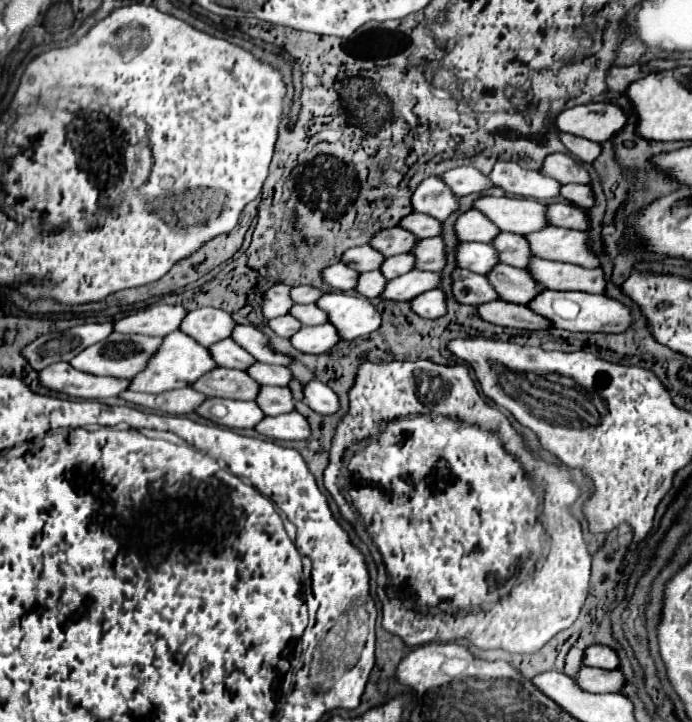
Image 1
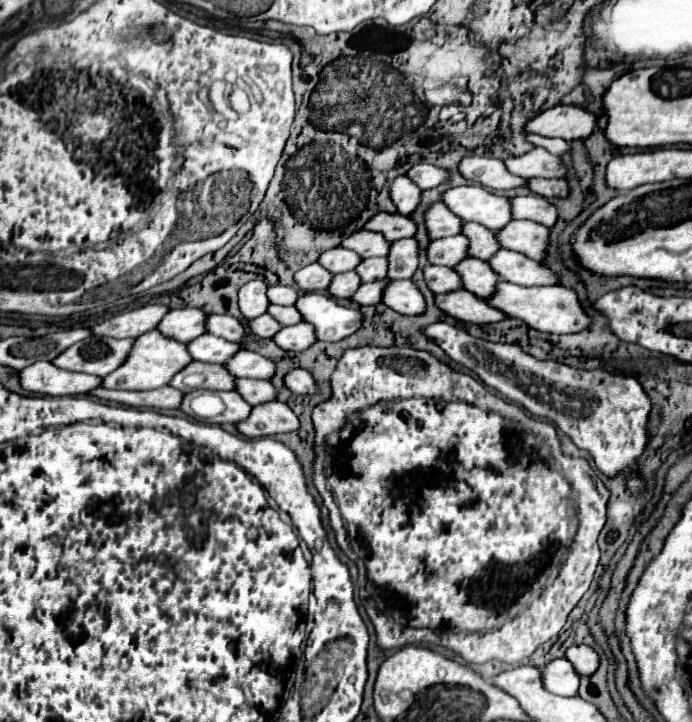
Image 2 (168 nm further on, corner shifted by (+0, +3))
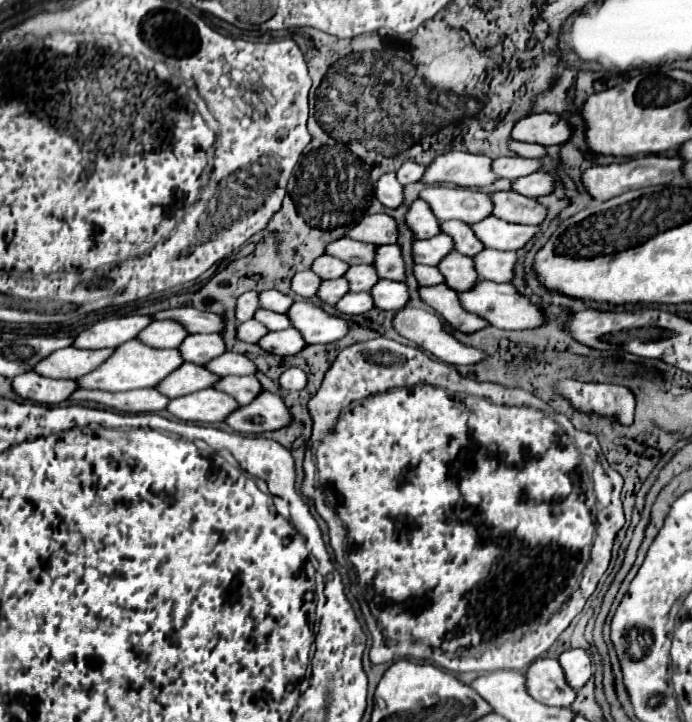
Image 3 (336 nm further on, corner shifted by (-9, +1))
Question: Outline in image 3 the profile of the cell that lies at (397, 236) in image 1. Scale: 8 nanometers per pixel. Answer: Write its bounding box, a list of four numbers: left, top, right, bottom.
[326,238,376,264]

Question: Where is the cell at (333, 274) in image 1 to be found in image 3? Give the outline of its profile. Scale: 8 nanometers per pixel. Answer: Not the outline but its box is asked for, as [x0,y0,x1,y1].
[292,270,322,298]

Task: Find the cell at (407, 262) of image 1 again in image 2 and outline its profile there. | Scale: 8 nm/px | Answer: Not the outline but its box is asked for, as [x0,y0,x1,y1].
[355,258,387,284]

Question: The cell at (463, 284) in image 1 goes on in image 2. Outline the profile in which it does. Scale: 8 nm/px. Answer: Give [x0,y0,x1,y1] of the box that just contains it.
[423,266,461,294]

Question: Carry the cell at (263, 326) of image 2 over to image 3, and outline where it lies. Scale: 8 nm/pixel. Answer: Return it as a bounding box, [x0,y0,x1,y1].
[238,320,270,342]

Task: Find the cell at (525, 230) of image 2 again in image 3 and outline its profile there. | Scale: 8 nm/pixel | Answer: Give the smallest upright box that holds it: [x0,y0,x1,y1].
[472,218,538,250]

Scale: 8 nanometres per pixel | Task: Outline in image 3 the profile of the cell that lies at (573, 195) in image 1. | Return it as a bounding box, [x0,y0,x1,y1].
[512,172,556,198]

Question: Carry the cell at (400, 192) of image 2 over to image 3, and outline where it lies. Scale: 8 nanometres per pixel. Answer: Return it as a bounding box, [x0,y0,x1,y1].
[376,174,404,208]

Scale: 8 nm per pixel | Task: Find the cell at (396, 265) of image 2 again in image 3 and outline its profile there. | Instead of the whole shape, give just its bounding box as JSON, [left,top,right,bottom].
[374,244,406,280]

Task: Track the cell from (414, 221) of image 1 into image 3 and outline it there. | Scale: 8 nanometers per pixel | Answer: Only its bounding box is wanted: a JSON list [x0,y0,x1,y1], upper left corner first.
[350,214,398,246]

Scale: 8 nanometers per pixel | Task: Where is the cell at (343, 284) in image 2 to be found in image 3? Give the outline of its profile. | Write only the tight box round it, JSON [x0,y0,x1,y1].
[318,278,348,306]

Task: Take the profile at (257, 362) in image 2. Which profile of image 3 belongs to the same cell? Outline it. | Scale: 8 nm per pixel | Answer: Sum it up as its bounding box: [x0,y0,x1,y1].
[206,352,256,376]

